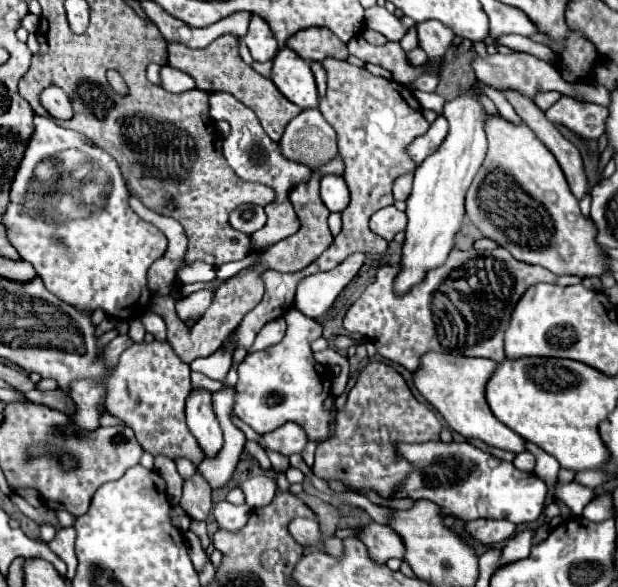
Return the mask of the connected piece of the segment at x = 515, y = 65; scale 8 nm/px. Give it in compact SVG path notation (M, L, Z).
M513 52L513 54L493 54L493 56L487 56L487 58L481 58L477 56L473 62L471 62L477 78L485 84L485 86L491 86L499 92L505 92L505 90L513 90L513 92L519 92L521 96L527 96L531 100L535 100L537 94L541 92L549 92L549 90L559 90L561 94L567 94L569 90L569 82L565 82L559 74L559 70L555 70L551 64L535 58L533 54L525 54L525 52Z

